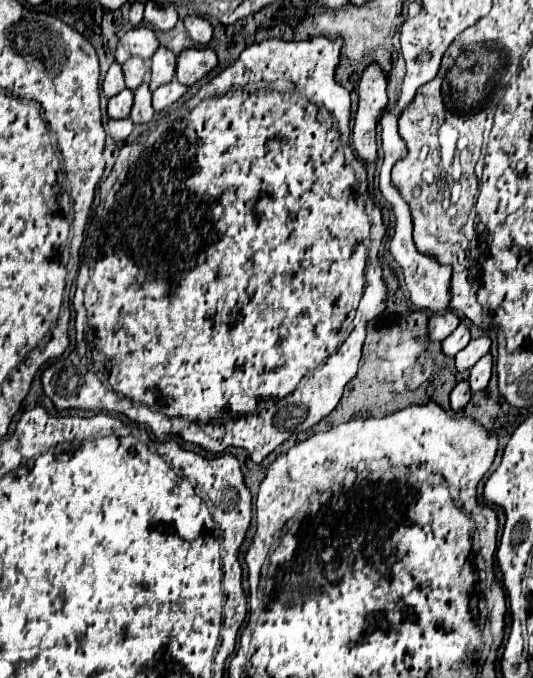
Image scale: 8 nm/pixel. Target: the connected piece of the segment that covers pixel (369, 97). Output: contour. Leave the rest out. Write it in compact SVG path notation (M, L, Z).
M372 62L360 76L358 86L358 110L352 128L352 146L364 162L378 158L376 154L376 124L388 104L386 98L386 74Z

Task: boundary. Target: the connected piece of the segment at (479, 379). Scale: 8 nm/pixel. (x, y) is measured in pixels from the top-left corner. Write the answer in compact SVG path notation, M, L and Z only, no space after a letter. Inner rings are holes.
M486 354L484 358L480 358L472 370L470 370L470 388L472 392L478 392L482 388L488 386L488 380L490 380L490 370L492 370L492 356Z

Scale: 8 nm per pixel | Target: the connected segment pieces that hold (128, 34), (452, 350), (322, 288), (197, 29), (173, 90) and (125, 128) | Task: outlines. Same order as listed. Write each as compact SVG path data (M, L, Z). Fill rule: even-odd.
M134 26L128 28L120 42L118 42L118 50L116 50L116 62L122 64L132 56L138 56L142 60L150 60L152 54L158 48L158 38L154 34L154 30L150 26Z
M460 324L444 342L442 342L442 350L446 356L456 356L468 342L470 342L470 328L466 324Z
M318 36L318 38L312 38L312 40L305 40L305 41L284 41L284 40L276 40L276 38L272 38L272 40L264 40L264 42L260 42L260 44L252 44L252 46L250 46L250 48L246 48L246 50L244 50L244 52L242 52L242 54L240 54L240 56L238 56L238 60L236 60L236 62L234 62L234 64L230 64L230 66L228 66L228 68L226 68L226 70L222 70L222 72L220 72L220 74L218 74L218 76L214 76L214 78L212 78L212 80L210 80L210 82L206 82L206 84L204 84L204 86L200 86L200 90L198 90L198 92L196 92L196 94L194 94L194 96L190 96L190 98L188 98L188 100L186 100L186 102L182 102L182 104L180 104L180 106L176 106L176 108L172 108L172 110L170 110L170 112L168 112L168 114L164 114L164 116L162 116L162 118L160 118L160 120L158 120L158 122L156 122L156 124L154 124L154 126L152 126L152 128L150 128L150 130L146 130L146 132L144 132L144 134L140 134L140 136L138 136L138 138L136 138L136 140L134 140L134 142L132 142L132 144L128 144L128 146L125 146L125 147L123 147L123 148L122 148L122 149L121 149L121 150L120 150L120 152L119 152L119 155L118 155L118 157L117 157L117 159L116 159L116 161L115 161L115 164L114 164L114 168L112 168L112 172L110 172L110 176L108 176L108 178L106 178L106 180L104 180L104 182L102 182L102 184L100 184L100 202L98 202L98 208L94 208L94 212L92 212L92 216L90 216L90 224L88 224L88 230L86 230L86 234L88 234L88 248L90 248L90 258L88 258L88 266L86 266L86 264L82 264L82 266L80 266L80 272L78 272L78 276L76 276L76 296L74 296L74 308L76 308L76 324L74 324L74 326L76 326L76 342L80 342L80 352L84 352L84 354L88 354L88 348L86 348L86 342L88 342L88 346L90 346L90 350L92 350L92 358L90 358L90 360L92 360L92 370L96 370L96 376L98 376L98 378L100 378L100 380L98 380L98 378L96 378L96 376L94 376L94 374L90 374L90 372L88 372L88 370L86 370L86 366L84 366L84 364L82 364L82 362L80 362L80 360L78 360L78 356L72 356L72 358L66 358L66 360L62 360L62 362L60 362L60 364L52 364L52 366L48 366L48 368L46 368L46 370L44 370L44 372L42 372L42 376L40 376L40 380L42 380L42 390L44 390L44 394L46 394L46 396L48 396L48 398L50 398L50 400L52 400L52 404L54 404L54 408L56 408L56 410L58 410L58 412L62 412L62 410L70 410L70 408L74 408L74 410L104 410L104 406L106 406L106 412L110 412L110 414L112 414L112 412L116 412L116 414L124 414L124 416L128 416L128 418L130 418L130 420L136 420L136 422L144 422L144 424L146 424L146 426L150 426L150 428L152 428L152 432L154 432L154 434L156 434L156 436L160 436L160 432L164 432L164 434L178 434L178 436L180 436L180 438L182 438L182 440L184 440L184 442L190 442L190 444L198 444L198 446L202 446L202 448L204 448L204 450L206 450L206 452L210 452L210 454L220 454L220 452L224 452L224 450L228 450L228 448L232 448L232 446L236 446L236 448L244 448L244 450L246 450L246 452L248 452L248 456L250 456L250 460L252 460L252 462L256 462L256 464L260 464L260 462L262 462L262 460L264 460L264 458L266 458L266 456L268 456L268 454L270 454L270 452L272 452L272 450L276 450L276 448L278 448L278 446L280 446L280 444L282 444L282 442L284 442L284 440L288 440L288 438L290 438L290 436L292 436L292 434L284 434L284 430L296 430L296 432L302 432L302 430L308 430L308 428L310 428L310 426L312 426L312 418L316 418L316 416L320 416L320 414L324 414L324 416L328 416L328 410L330 410L330 412L332 412L332 410L334 410L334 408L336 408L336 404L338 404L338 402L340 402L340 394L342 394L342 390L344 390L344 386L346 386L346 384L348 384L348 382L350 382L350 380L352 380L352 378L354 378L354 376L356 376L356 372L358 372L358 362L360 362L360 350L362 350L362 347L363 347L363 344L364 344L364 340L365 340L365 337L366 337L366 327L367 327L367 324L368 324L368 323L369 323L369 321L371 321L371 320L373 320L373 319L374 319L374 318L376 318L376 316L378 316L378 314L382 314L382 312L384 312L384 310L386 310L386 298L388 298L388 288L386 288L386 282L384 282L384 278L382 278L382 266L380 266L380 262L378 262L378 260L376 260L376 254L372 254L372 258L370 258L370 260L368 260L368 272L366 272L366 288L364 288L364 270L366 270L366 258L368 258L368 248L370 248L370 238L372 238L372 240L374 240L374 248L372 248L372 250L378 250L378 244L380 244L380 240L382 240L382 238L384 238L384 230L386 230L386 228L384 228L384 224L382 224L382 212L380 212L380 209L379 209L379 208L378 208L378 207L376 207L376 206L371 206L371 207L370 207L370 206L369 206L369 205L376 205L376 204L375 204L375 203L373 203L373 202L372 202L372 201L367 201L367 203L366 203L366 202L360 202L360 194L358 194L358 188L360 188L360 186L356 186L356 182L358 182L358 180L356 180L356 172L354 172L354 168L352 168L352 166L350 166L350 164L346 164L346 156L344 156L344 150L342 150L342 140L340 140L340 130L342 130L342 138L344 138L344 140L348 140L348 136L350 136L350 126L348 126L348 124L350 124L350 96L348 96L348 92L346 92L346 90L344 90L344 88L342 88L342 86L340 86L340 84L338 84L338 82L336 82L336 80L334 80L334 72L336 72L336 66L338 66L338 56L340 56L340 48L342 48L342 40L340 40L340 38L338 38L338 40L330 40L330 38L324 38L324 36ZM276 82L292 82L292 84L294 84L294 90L272 90L272 84L276 84ZM86 314L88 314L88 332L86 332L86 340L84 340L84 326L86 326ZM352 320L354 320L354 330L352 330L352 332L350 332L350 336L348 336L348 340L346 340L346 342L344 342L344 338L346 338L346 332L348 332L348 326L350 326L350 322L352 322ZM302 378L304 378L304 380L306 380L306 378L310 378L310 382L308 382L308 384L304 384L304 386L300 386L300 384L298 384L298 382L304 382L304 380L302 380ZM262 398L264 398L264 400L266 400L266 398L282 398L282 400L274 400L274 402L272 402L272 404L270 404L270 406L268 406L268 408L260 408L260 406L258 406L258 402L260 402L260 400L262 400ZM272 414L276 414L276 418L274 418L274 422L280 422L280 430L276 430L276 426L272 426ZM226 418L232 418L232 420L228 420L228 422L224 422L224 424L218 424L218 422L214 422L214 424L200 424L200 422L212 422L212 420L226 420Z
M186 16L184 18L184 26L186 26L186 32L190 34L190 38L196 42L196 44L208 44L210 38L212 38L212 26L206 18L202 16Z
M172 80L164 86L160 86L154 94L152 94L152 106L156 112L162 112L164 108L168 108L170 104L174 104L178 98L182 98L186 94L188 86L180 84L178 80Z
M124 118L124 120L108 120L108 134L114 138L114 140L126 140L132 132L134 124L130 118ZM112 122L112 124L110 124Z

